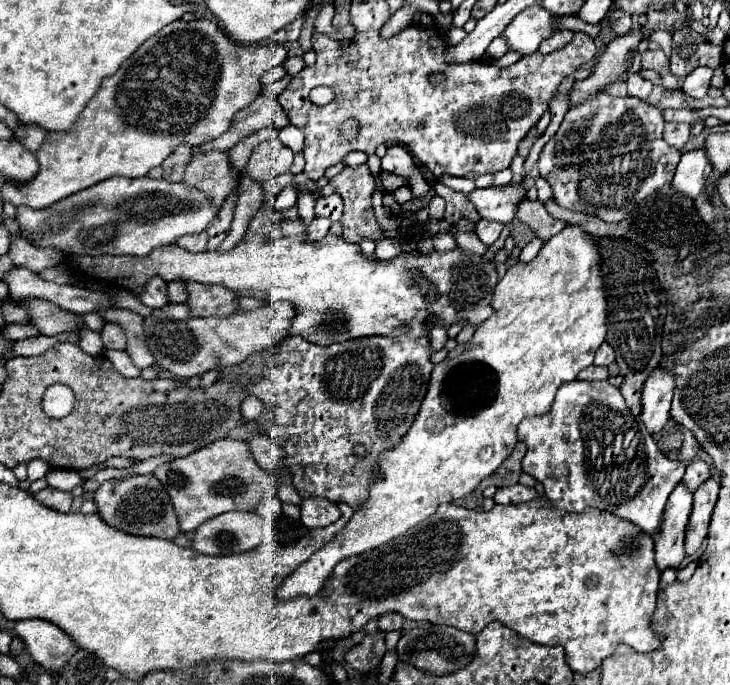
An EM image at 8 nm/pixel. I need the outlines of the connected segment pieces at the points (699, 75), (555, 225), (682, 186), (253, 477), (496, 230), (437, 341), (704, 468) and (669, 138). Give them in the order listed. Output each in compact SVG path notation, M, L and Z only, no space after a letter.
M700 66L696 68L690 76L684 78L684 84L682 84L682 92L688 94L690 98L696 98L696 100L702 100L710 88L710 78L712 78L712 68L706 68L706 66Z
M524 202L518 210L518 220L528 224L542 242L548 242L554 234L564 230L564 222L554 220L540 202Z
M702 150L686 152L686 154L682 154L682 160L676 168L672 186L678 194L694 200L702 192L710 170L712 170L712 166L706 160L706 154Z
M222 438L186 458L158 466L156 478L174 504L182 532L192 532L204 520L230 510L254 510L262 494L276 494L276 478L256 464L248 443L230 438Z
M480 220L480 222L478 222L478 230L476 230L476 234L478 234L478 238L480 238L486 246L490 246L492 242L498 240L498 236L502 234L502 230L504 230L504 224L500 224L500 222Z
M436 324L436 328L430 330L430 342L432 342L434 350L444 348L444 344L448 342L448 328L450 326L446 326L446 324Z
M692 460L688 466L686 466L686 474L684 474L684 484L694 492L702 482L706 482L710 478L710 470L708 470L708 464L704 460Z
M666 124L664 126L664 140L678 150L688 142L688 134L690 134L690 124Z

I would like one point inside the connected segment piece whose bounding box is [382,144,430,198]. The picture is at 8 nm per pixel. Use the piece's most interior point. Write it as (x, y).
(398, 160)

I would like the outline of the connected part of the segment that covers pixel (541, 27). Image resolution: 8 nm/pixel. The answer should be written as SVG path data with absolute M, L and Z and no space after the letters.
M530 6L522 10L502 32L502 38L508 44L508 50L528 56L538 50L540 42L552 36L552 16L550 12Z

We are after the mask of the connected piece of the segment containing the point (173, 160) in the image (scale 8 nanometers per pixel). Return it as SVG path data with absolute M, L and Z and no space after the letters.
M182 144L182 146L178 146L178 148L176 148L176 150L162 162L164 178L170 180L170 182L180 182L182 176L184 176L186 164L190 162L190 156L192 156L192 148L190 148L190 144Z

